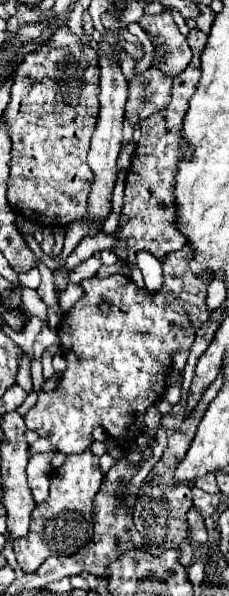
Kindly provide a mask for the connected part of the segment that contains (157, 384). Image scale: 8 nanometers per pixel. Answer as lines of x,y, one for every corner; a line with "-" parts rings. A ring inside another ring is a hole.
182,247
180,251
174,251
164,257
162,269
164,269
164,287
154,297
148,295
146,289
136,289
136,285
122,275
108,275
108,277
90,277
80,281
84,295
78,299
78,303
72,305
70,311
66,311
58,325
58,337
60,337
60,349
62,355
68,361
66,373
60,377
60,383
52,391
40,391
36,405
26,413
26,427
36,431
40,437
48,439
58,451
70,455
70,453
82,453
93,442
92,429
100,425
124,451
142,451
142,447
136,445
136,437
144,431
144,413
150,405
154,405
158,399
162,399
166,391
166,379
168,371
172,367
172,355
176,349
186,347
186,339
194,339
194,333
202,327
202,323
208,321
208,309
206,309
206,287
210,283
208,275
196,277
190,271
190,259
192,249
-
100,303
108,303
110,309
102,313
98,307

